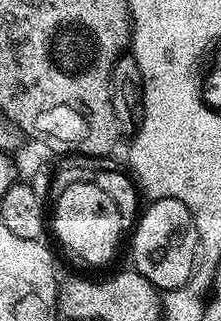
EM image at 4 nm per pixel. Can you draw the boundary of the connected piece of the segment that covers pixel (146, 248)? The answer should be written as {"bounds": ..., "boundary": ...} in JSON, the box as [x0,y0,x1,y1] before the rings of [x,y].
{"bounds":[130,198,200,290],"boundary":[[[164,198],[150,200],[141,209],[134,228],[134,241],[130,244],[130,256],[134,259],[133,271],[139,272],[159,290],[182,288],[190,281],[200,260],[200,241],[196,222],[184,206],[184,202]]]}

